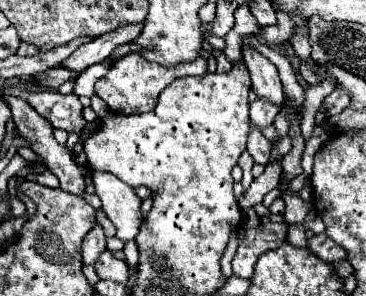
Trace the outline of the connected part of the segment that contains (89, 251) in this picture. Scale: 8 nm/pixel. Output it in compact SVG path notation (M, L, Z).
M97 225L95 231L91 231L91 233L83 239L83 245L81 245L83 263L85 263L85 265L93 265L103 251L105 251L105 235L103 235L103 229Z

